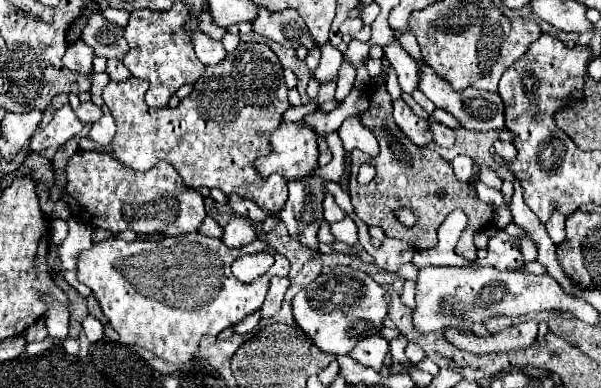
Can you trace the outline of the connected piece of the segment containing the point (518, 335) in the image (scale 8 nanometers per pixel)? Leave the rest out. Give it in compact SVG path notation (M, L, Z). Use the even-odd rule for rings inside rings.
M534 319L522 321L518 325L506 327L488 337L478 337L474 333L460 333L456 329L446 329L444 337L450 345L474 353L474 355L490 355L490 353L508 353L516 349L528 349L536 343L538 323Z

